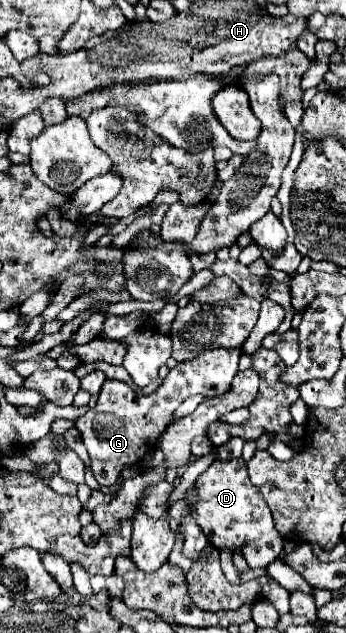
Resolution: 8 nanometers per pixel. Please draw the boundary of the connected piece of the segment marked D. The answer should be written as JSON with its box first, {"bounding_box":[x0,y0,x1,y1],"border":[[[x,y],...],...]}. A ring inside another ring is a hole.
{"bounding_box":[192,460,282,568],"border":[[[242,460],[212,462],[210,468],[198,476],[198,506],[192,510],[196,524],[216,548],[240,548],[250,568],[266,568],[282,556],[282,536],[272,526],[272,514],[256,486],[248,478]]]}

